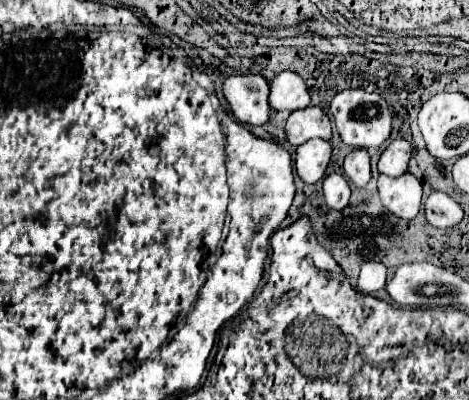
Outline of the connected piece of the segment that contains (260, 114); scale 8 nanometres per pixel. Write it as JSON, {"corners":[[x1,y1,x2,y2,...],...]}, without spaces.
{"corners":[[235,74,223,84,225,98,239,122,263,126,269,120,269,84,259,74]]}

